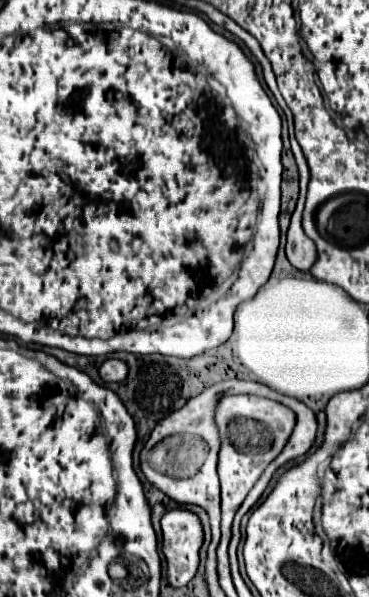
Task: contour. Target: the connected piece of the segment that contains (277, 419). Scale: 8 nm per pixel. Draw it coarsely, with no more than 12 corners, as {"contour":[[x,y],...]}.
{"contour":[[249,394],[215,406],[217,474],[243,502],[293,432],[295,414]]}

